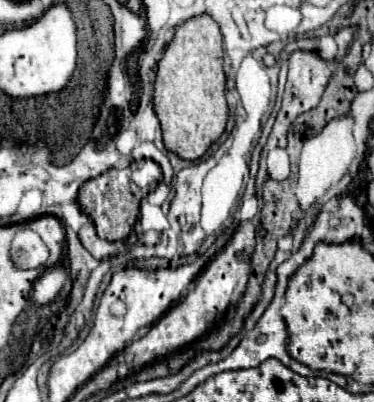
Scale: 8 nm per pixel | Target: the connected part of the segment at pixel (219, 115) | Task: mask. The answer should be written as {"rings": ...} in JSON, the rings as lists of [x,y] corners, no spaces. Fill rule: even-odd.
{"rings":[[[212,17],[184,21],[158,63],[154,81],[154,111],[160,119],[164,145],[182,159],[196,161],[224,133],[228,121],[226,75],[222,67],[222,33]]]}

